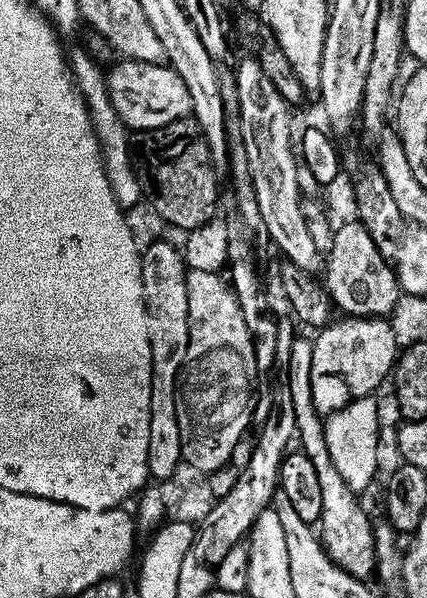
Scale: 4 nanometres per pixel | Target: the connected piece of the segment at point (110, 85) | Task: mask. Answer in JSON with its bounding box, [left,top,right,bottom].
[106,59,192,131]

